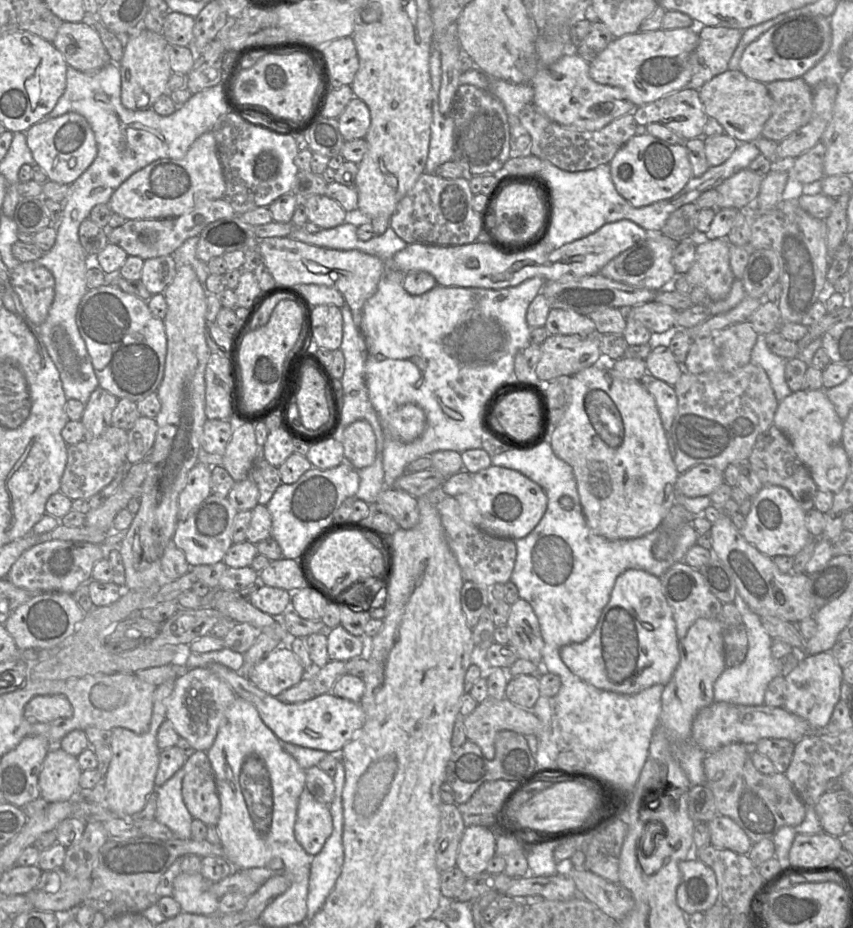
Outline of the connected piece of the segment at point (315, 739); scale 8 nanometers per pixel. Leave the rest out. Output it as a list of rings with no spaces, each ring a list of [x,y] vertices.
[[[218,663],[209,665],[208,669],[225,681],[237,697],[252,703],[266,726],[284,742],[339,755],[343,746],[355,737],[364,725],[365,712],[360,703],[332,693],[316,695],[305,702],[286,703],[260,690],[241,672],[233,671]]]

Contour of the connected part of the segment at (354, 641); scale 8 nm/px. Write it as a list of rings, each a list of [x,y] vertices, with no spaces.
[[[342,625],[327,631],[328,656],[331,661],[349,661],[354,658],[369,659],[373,637],[354,636]]]

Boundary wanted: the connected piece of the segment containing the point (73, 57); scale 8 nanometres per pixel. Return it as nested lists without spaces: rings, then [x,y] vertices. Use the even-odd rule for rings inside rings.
[[[89,21],[62,22],[53,44],[69,66],[84,73],[97,72],[111,62],[98,32]]]

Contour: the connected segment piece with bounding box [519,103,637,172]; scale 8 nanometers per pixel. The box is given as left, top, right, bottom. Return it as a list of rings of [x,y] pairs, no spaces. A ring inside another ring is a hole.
[[[532,103],[523,107],[519,114],[519,122],[521,128],[531,137],[530,154],[569,172],[592,170],[599,165],[609,164],[616,152],[636,135],[637,126],[634,117],[625,114],[597,131],[566,127],[549,119]]]

